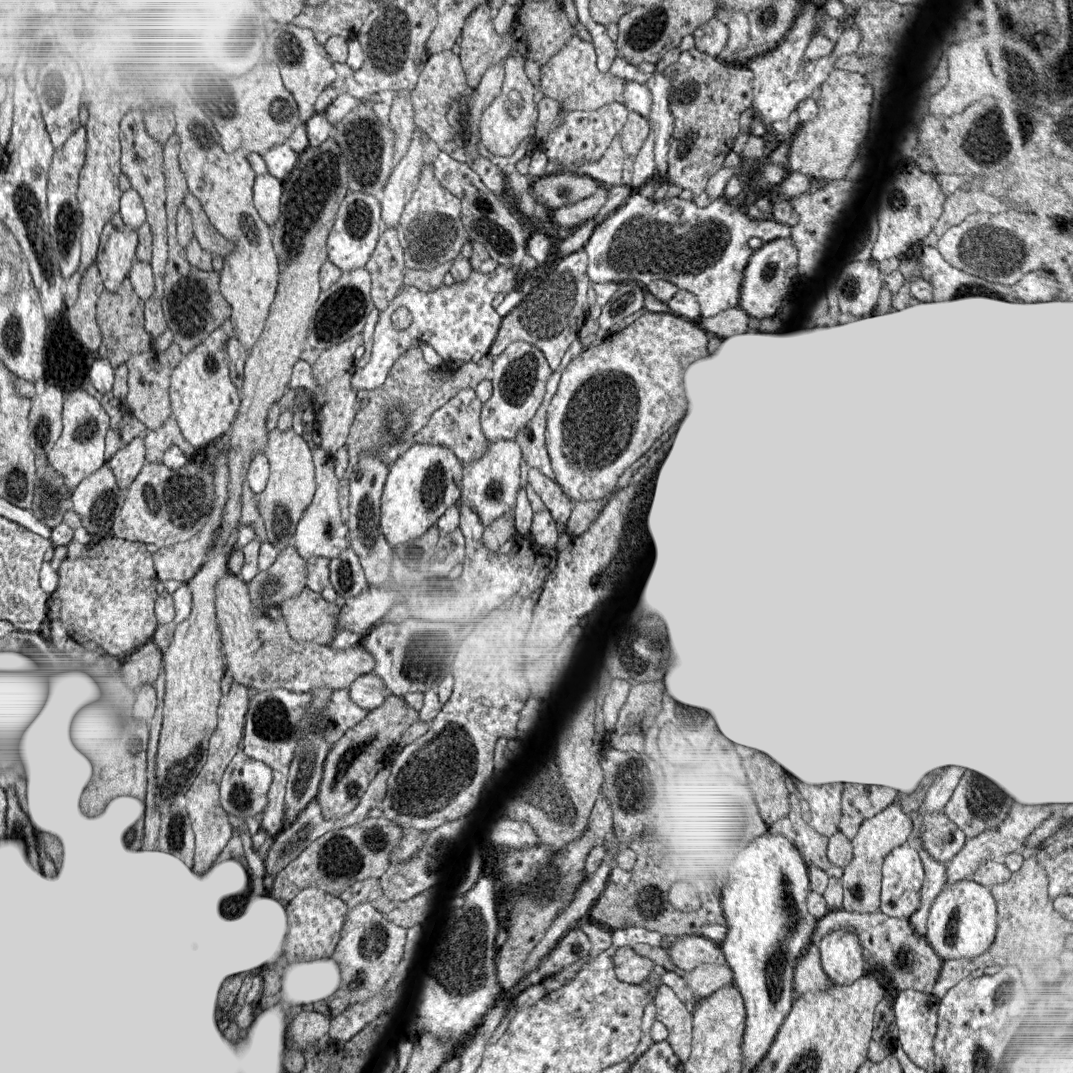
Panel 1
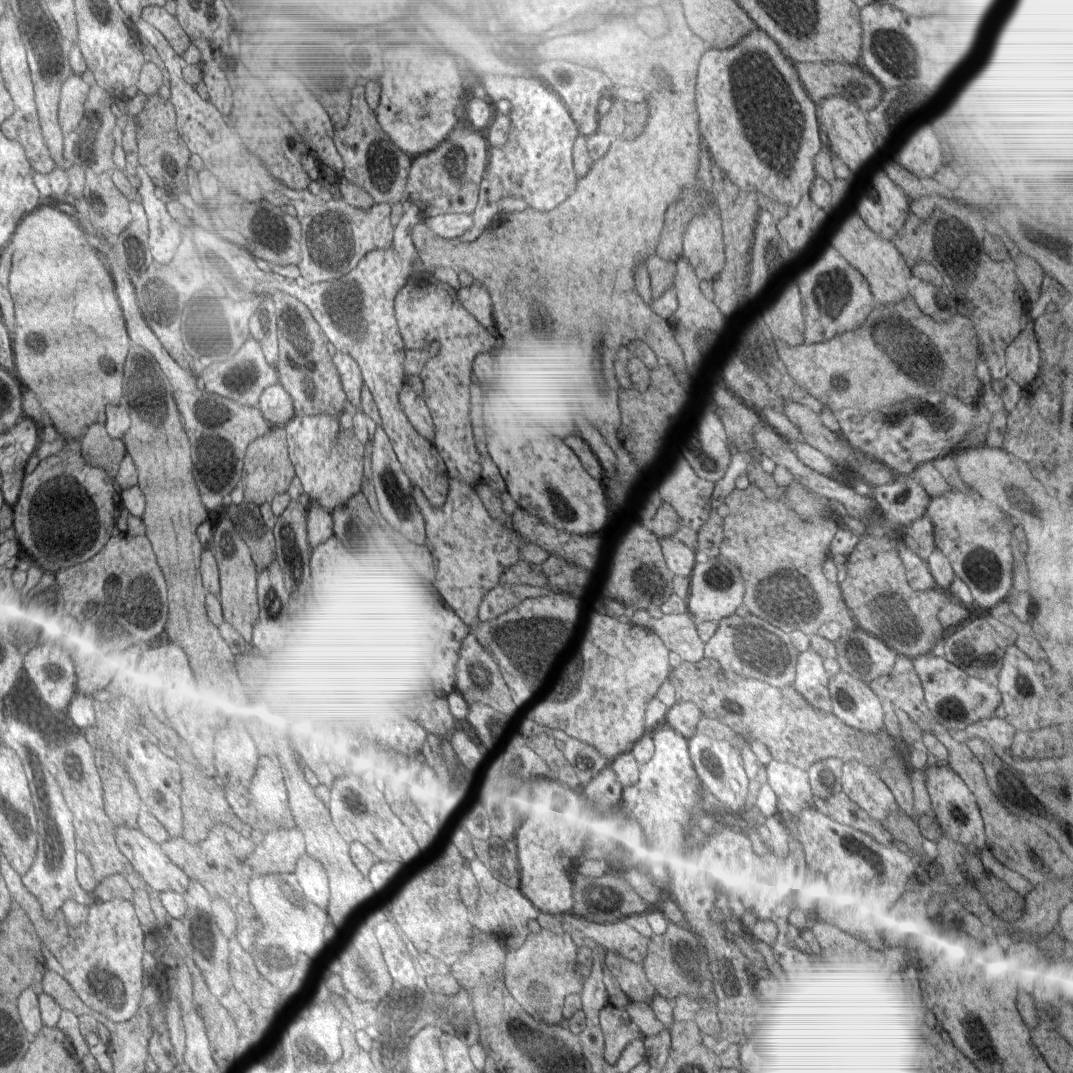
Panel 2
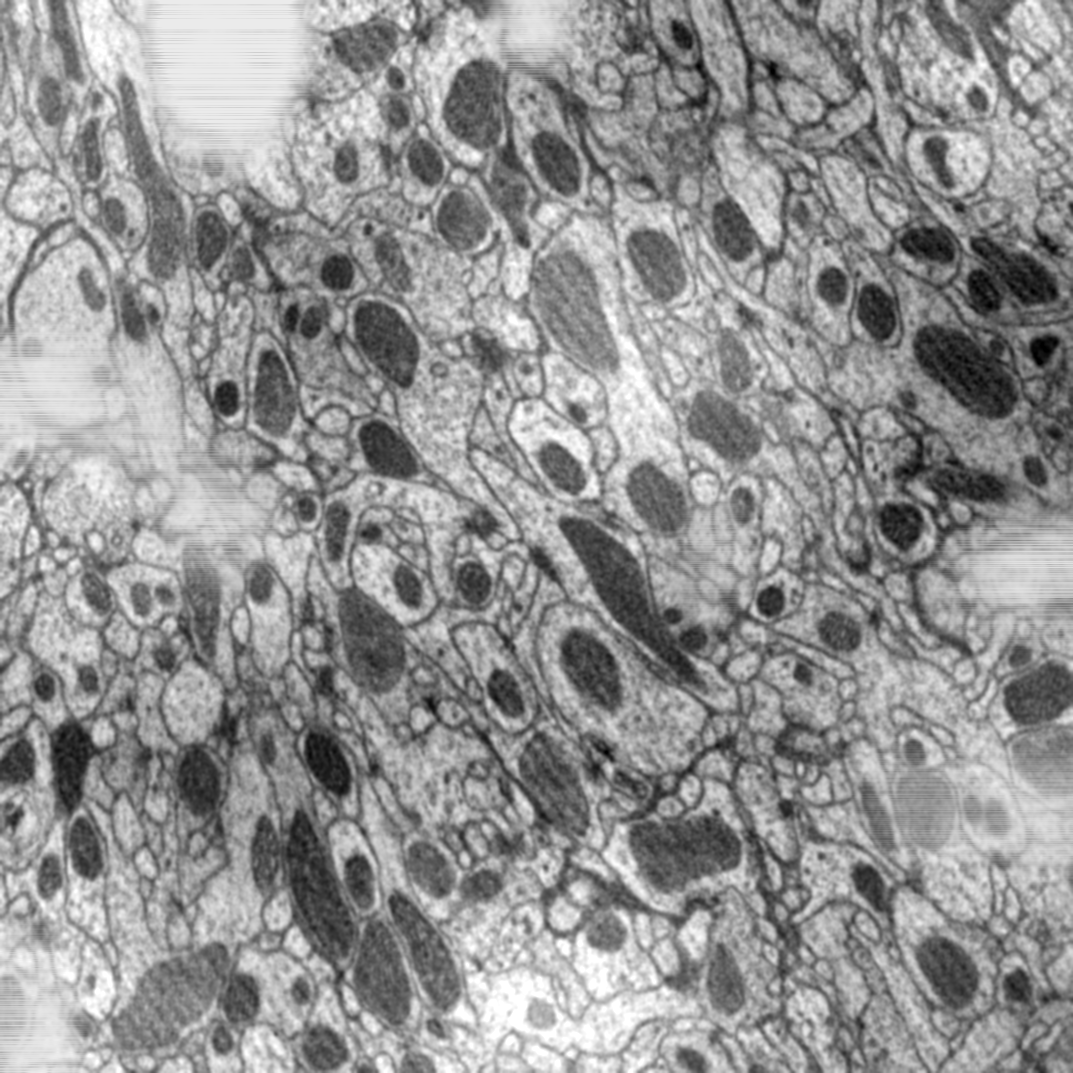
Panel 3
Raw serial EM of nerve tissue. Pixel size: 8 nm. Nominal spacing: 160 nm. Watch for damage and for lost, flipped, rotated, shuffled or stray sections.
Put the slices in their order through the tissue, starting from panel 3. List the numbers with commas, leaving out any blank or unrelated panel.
3, 1, 2

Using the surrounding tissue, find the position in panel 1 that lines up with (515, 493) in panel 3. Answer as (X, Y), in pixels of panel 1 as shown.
(564, 607)

